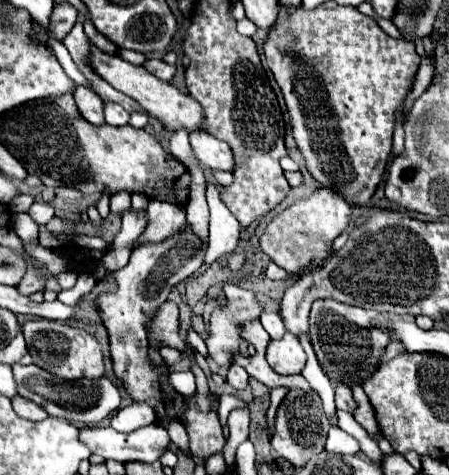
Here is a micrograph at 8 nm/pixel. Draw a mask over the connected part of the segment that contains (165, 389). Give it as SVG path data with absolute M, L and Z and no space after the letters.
M185 223L185 227L159 243L141 243L139 247L135 247L129 263L121 271L117 271L117 293L103 293L97 299L97 307L111 341L115 375L123 381L133 401L145 401L155 409L157 423L163 427L167 427L171 419L181 417L183 395L169 387L165 369L157 371L149 363L145 319L149 319L149 311L153 311L157 303L163 303L169 297L171 289L179 281L189 279L201 269L205 251L207 245L203 243L203 239L193 233L189 223Z

